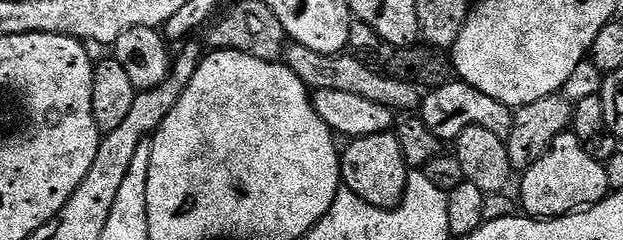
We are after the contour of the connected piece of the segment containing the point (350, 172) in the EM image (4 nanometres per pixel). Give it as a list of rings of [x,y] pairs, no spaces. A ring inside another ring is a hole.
[[[386,131],[380,135],[351,139],[348,144],[347,148],[342,148],[339,161],[342,186],[373,207],[397,207],[403,200],[409,174],[409,168],[401,157],[401,145],[397,145],[397,137]]]

